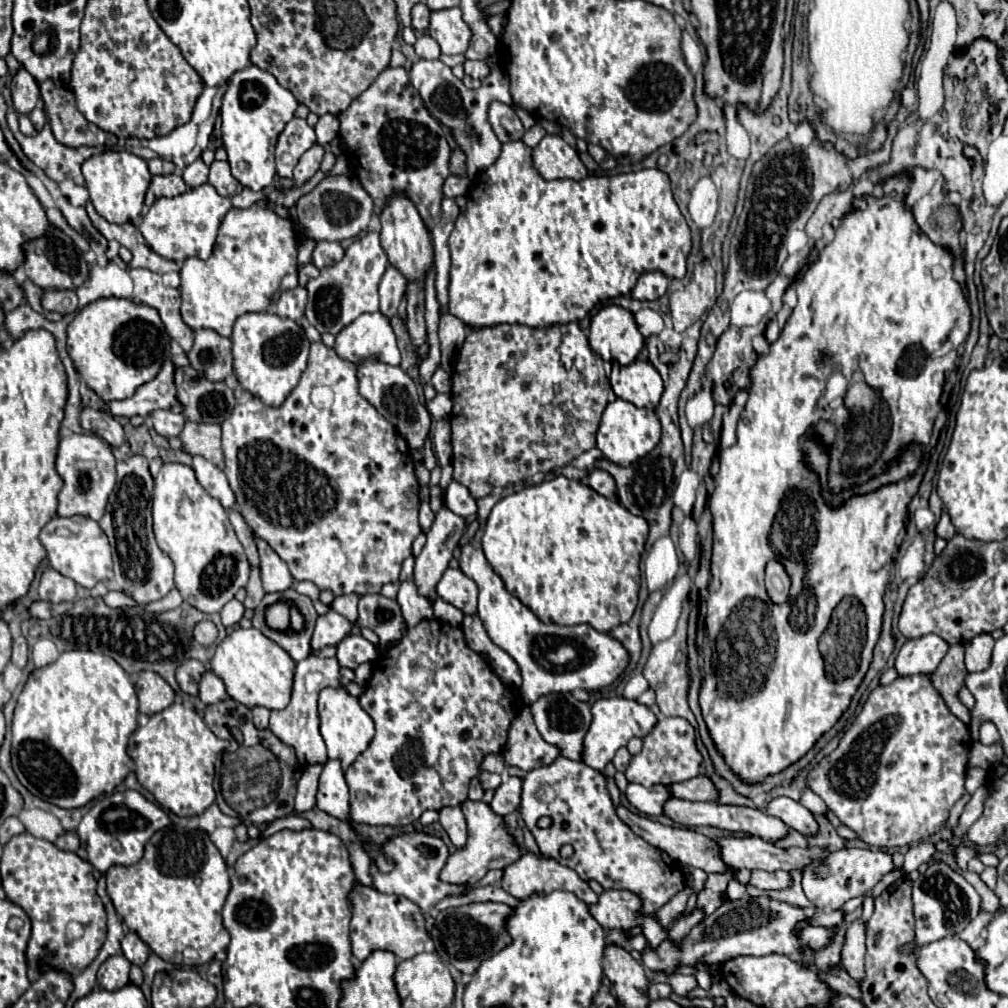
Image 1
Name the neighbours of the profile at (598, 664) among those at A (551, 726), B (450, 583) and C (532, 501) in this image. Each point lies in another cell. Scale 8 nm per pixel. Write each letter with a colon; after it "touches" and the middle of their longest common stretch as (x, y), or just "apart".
A: touches (546, 694)
B: touches (474, 583)
C: touches (529, 607)

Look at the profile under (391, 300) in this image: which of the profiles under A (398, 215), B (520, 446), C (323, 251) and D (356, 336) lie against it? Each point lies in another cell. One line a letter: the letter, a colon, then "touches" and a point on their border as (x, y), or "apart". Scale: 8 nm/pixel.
A: touches (400, 273)
B: apart
C: apart
D: touches (384, 315)

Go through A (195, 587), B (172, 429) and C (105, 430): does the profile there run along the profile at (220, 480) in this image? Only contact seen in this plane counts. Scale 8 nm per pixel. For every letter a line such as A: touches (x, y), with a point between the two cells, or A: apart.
A: touches (204, 488)
B: apart
C: apart

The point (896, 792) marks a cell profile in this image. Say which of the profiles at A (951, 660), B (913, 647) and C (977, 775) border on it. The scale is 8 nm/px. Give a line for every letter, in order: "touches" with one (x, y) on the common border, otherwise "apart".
A: touches (946, 702)
B: touches (914, 674)
C: touches (965, 779)

